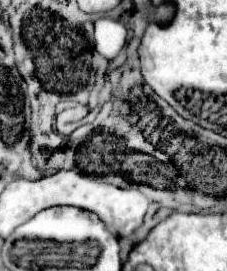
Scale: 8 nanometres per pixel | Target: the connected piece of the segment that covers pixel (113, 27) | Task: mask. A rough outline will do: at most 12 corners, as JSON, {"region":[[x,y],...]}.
{"region":[[103,17],[95,21],[95,49],[115,59],[127,45],[123,23]]}

